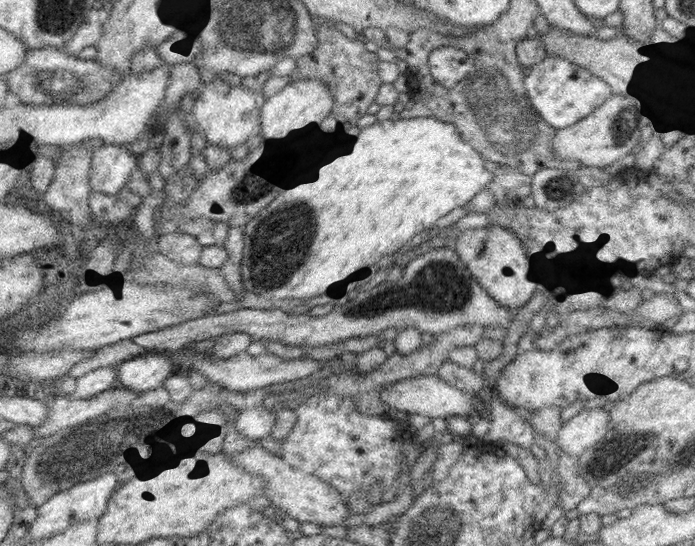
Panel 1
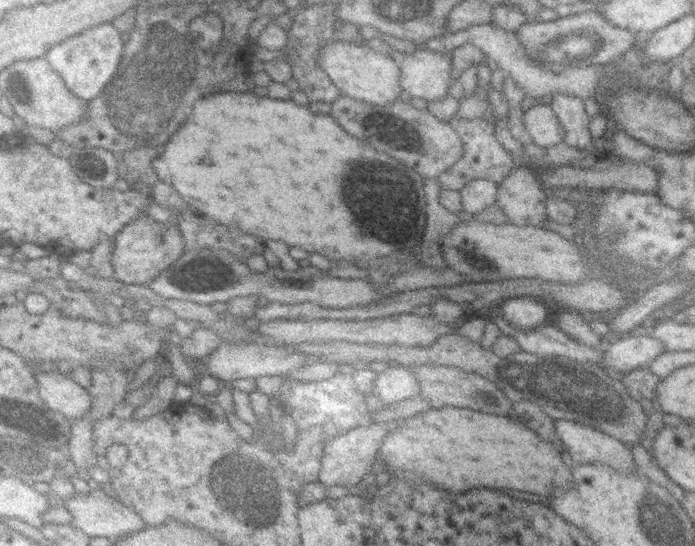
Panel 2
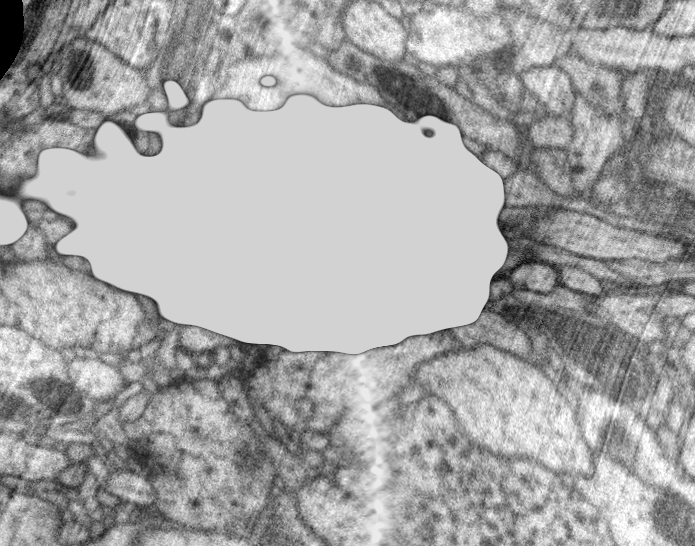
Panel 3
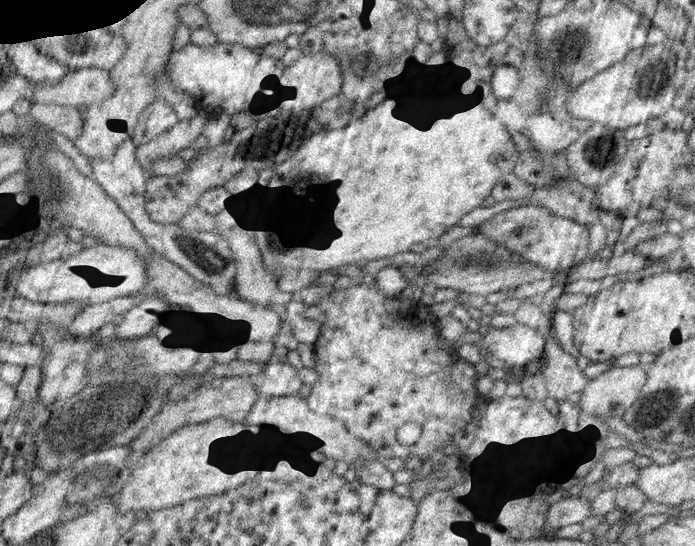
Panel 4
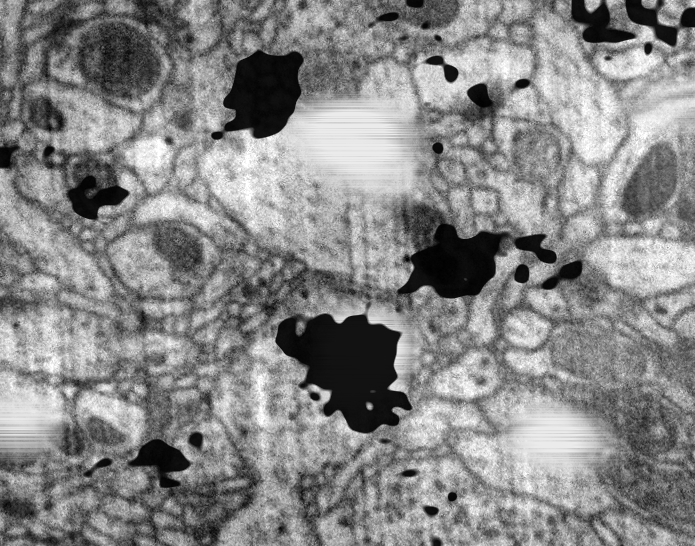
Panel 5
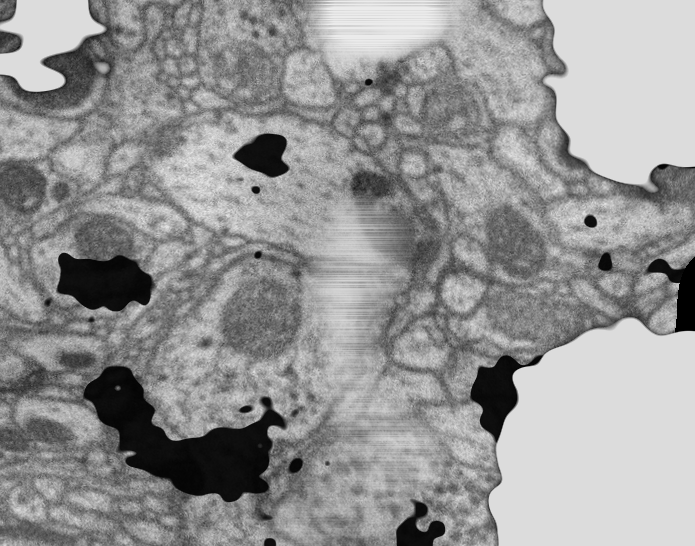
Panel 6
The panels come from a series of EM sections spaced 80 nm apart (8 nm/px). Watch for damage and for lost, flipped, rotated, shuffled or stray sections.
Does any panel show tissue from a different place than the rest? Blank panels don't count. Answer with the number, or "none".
none

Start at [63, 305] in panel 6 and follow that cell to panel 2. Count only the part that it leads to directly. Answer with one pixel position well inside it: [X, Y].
[142, 251]

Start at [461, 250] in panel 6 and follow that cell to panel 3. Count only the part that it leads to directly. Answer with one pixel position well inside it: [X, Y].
[573, 279]

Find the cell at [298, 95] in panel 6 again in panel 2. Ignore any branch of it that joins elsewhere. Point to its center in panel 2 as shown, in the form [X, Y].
[357, 72]

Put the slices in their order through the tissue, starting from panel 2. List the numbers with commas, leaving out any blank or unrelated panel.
2, 1, 3, 4, 5, 6

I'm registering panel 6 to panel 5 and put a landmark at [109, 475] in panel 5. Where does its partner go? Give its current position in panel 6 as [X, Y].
[54, 465]

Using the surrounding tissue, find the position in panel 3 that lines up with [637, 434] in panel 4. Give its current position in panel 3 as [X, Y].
[78, 421]

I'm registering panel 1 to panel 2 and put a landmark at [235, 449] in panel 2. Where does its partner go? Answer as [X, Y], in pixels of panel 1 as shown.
[442, 491]

